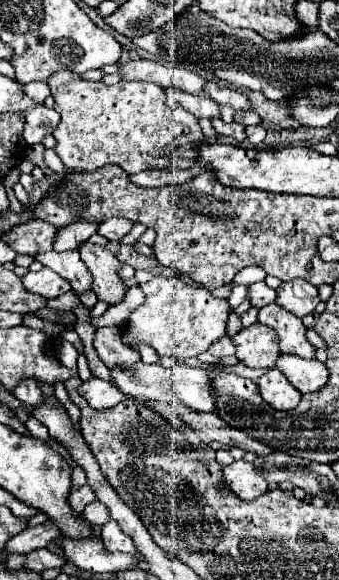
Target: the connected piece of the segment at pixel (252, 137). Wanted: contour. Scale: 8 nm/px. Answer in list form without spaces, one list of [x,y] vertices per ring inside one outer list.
[[[258,124],[258,126],[248,126],[248,128],[246,128],[246,138],[248,138],[248,142],[250,142],[252,146],[262,144],[264,138],[266,138],[264,126],[262,126],[262,124]]]

